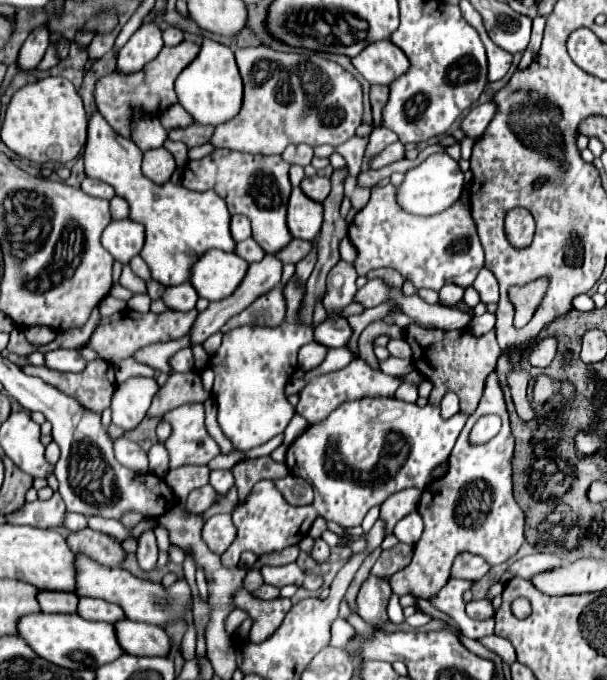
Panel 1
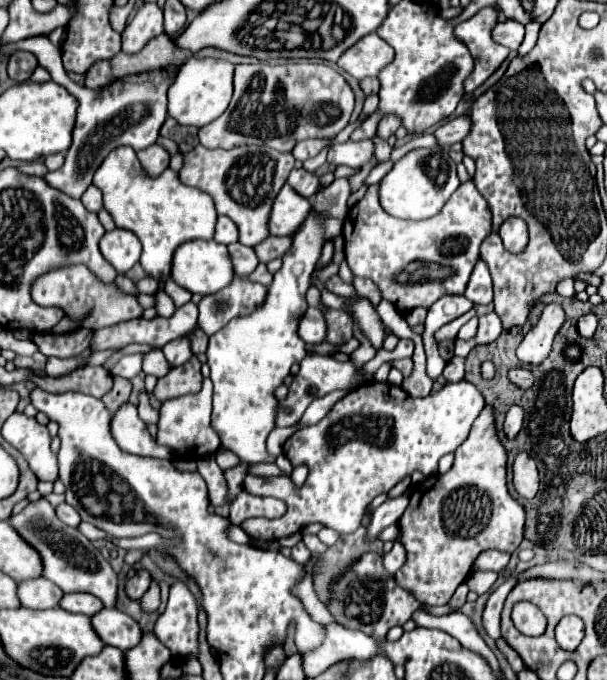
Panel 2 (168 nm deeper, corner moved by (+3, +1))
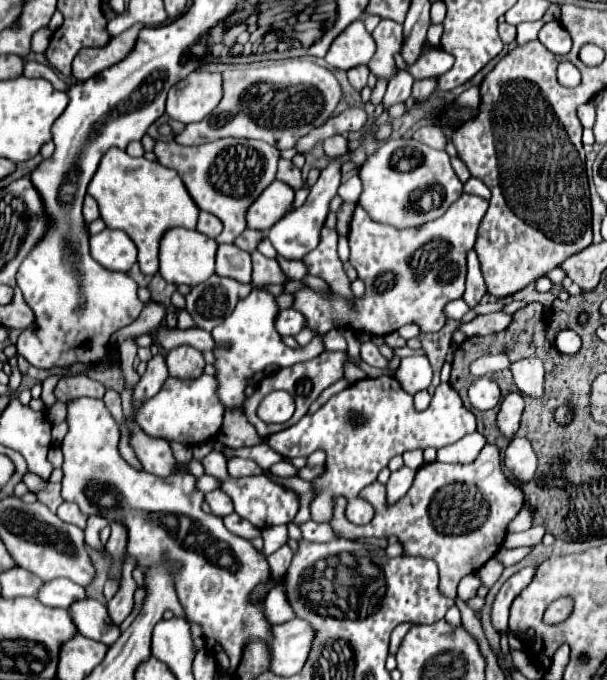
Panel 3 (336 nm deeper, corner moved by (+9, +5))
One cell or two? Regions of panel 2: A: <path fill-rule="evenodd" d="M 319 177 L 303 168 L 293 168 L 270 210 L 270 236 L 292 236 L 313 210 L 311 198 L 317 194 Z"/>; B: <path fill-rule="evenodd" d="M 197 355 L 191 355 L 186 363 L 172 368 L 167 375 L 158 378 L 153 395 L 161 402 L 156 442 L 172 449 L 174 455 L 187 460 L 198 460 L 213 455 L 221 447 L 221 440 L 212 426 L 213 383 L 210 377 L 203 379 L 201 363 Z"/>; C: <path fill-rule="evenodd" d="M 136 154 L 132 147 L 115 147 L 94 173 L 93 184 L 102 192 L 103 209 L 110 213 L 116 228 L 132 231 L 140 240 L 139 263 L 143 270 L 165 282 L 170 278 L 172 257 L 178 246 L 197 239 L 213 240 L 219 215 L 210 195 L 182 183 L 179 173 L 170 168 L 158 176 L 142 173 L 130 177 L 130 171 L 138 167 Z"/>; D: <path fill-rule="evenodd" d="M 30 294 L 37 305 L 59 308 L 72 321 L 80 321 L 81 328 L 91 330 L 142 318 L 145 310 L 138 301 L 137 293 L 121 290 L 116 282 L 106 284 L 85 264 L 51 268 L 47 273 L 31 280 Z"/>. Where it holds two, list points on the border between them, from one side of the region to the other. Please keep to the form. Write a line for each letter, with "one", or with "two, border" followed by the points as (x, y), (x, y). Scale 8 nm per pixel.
A: two, border (286, 184), (289, 184), (299, 194), (310, 200)
B: two, border (203, 379), (197, 392), (181, 394), (161, 402)
C: one
D: one

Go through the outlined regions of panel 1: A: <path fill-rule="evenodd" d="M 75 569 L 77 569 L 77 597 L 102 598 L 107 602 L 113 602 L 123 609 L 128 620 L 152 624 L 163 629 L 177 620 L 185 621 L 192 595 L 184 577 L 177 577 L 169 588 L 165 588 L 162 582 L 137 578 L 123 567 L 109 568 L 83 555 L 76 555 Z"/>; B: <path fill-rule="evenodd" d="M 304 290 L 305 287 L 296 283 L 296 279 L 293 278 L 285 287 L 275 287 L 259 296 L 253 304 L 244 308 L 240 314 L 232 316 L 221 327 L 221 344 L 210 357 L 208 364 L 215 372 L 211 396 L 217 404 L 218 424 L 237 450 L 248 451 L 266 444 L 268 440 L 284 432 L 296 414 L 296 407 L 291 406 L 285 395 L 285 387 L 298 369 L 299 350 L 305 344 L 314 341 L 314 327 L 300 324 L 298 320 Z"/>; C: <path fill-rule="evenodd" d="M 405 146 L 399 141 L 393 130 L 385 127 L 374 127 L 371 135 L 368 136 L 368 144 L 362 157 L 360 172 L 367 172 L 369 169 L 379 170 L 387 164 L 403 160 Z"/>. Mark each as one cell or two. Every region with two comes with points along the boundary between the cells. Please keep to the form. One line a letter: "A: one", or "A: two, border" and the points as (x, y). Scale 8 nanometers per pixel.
A: one
B: two, border (282, 287), (287, 310), (281, 323), (274, 327), (241, 325), (223, 333)
C: two, border (397, 138), (370, 161), (370, 168)

